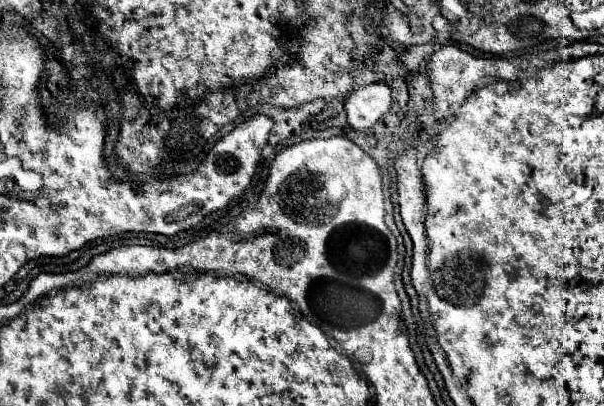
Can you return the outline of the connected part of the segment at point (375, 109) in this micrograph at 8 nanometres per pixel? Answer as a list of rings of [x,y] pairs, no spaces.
[[[370,83],[354,91],[346,103],[348,125],[356,131],[370,129],[392,107],[392,91],[384,83]]]

